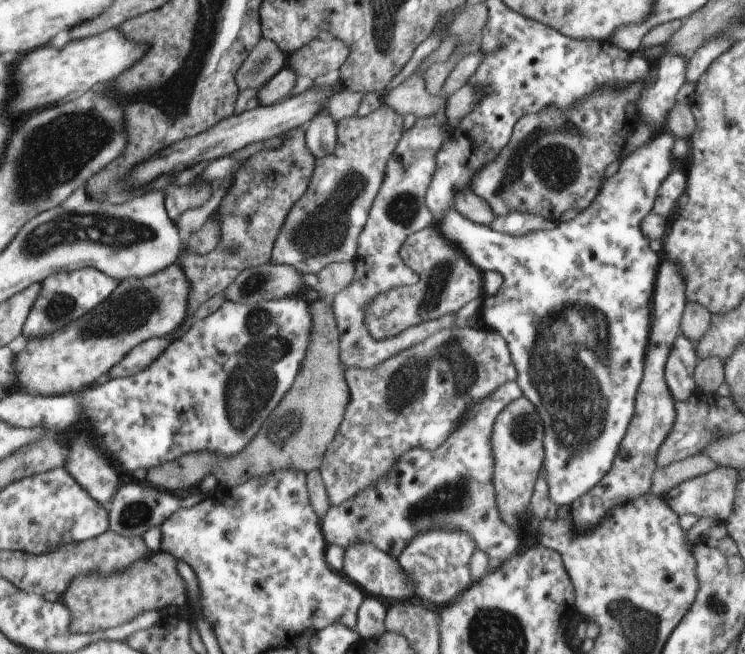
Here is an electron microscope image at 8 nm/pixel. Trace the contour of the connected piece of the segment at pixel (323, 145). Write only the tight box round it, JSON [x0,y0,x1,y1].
[305,108,336,158]

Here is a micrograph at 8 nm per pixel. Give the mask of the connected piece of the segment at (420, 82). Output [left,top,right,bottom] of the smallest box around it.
[382,73,445,118]

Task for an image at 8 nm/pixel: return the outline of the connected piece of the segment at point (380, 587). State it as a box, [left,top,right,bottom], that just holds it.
[343,543,415,600]

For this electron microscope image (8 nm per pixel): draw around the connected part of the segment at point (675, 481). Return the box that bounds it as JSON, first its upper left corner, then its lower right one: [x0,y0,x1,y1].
[648,452,717,498]

